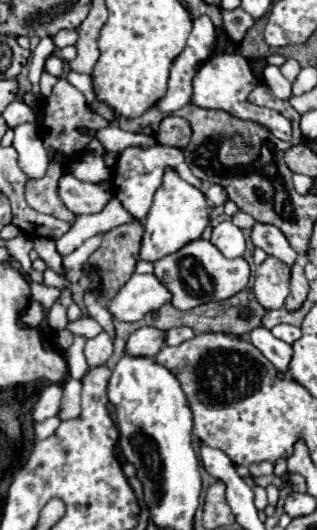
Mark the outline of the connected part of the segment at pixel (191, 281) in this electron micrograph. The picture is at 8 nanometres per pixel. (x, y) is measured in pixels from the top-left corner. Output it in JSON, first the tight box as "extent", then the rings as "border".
{"extent":[153,238,249,310],"border":[[[199,238],[189,242],[175,254],[157,260],[153,274],[171,292],[171,304],[177,310],[189,310],[205,302],[227,300],[229,296],[241,292],[249,282],[249,264],[245,262],[245,258],[235,258],[235,260],[225,258],[211,242]]]}

